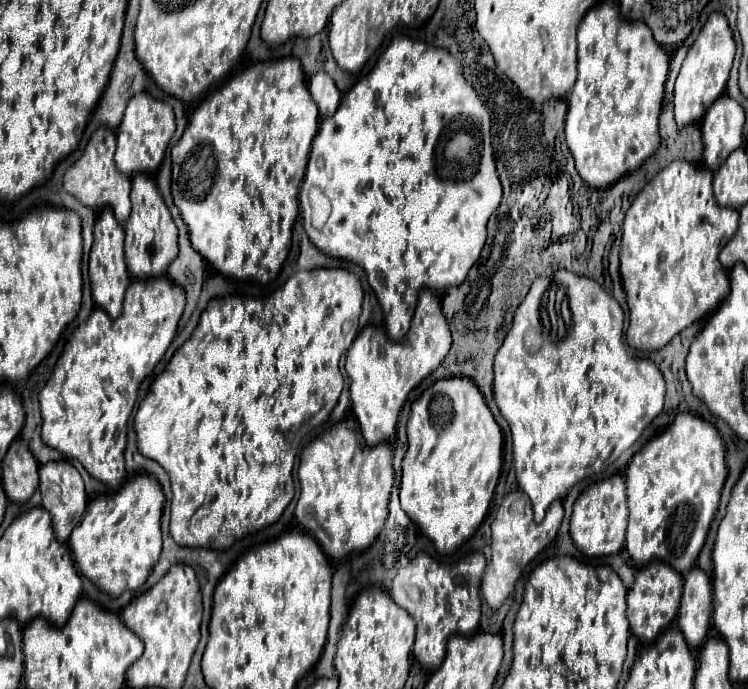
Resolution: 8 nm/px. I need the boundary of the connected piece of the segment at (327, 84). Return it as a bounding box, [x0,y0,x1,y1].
[308,72,340,118]

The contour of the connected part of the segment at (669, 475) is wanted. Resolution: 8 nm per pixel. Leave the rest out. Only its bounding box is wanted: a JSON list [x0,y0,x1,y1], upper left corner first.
[626,414,728,574]

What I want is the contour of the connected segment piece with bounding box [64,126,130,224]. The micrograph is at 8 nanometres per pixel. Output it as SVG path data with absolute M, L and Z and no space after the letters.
M100 126L88 146L84 148L82 156L66 170L64 174L64 190L68 194L72 194L74 198L78 198L84 206L90 206L94 210L102 210L104 206L112 208L116 218L124 224L124 218L128 218L128 210L130 210L130 178L120 174L120 170L116 170L114 164L114 150L116 150L116 134L114 130Z

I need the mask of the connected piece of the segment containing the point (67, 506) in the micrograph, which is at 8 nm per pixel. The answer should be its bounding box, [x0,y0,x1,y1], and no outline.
[40,460,86,542]

